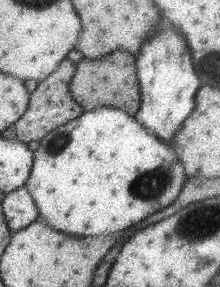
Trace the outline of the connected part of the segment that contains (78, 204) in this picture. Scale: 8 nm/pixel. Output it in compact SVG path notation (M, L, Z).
M111 106L96 107L86 112L81 112L75 119L70 119L59 127L46 133L39 141L37 149L33 154L33 165L31 166L29 177L24 186L27 188L35 207L37 208L39 221L45 222L51 229L66 233L70 236L97 237L105 234L116 234L123 232L141 220L147 220L148 215L158 212L167 207L177 194L181 191L182 185L187 177L184 174L183 166L170 144L155 137L155 134L148 132L131 114L128 114L123 108Z

